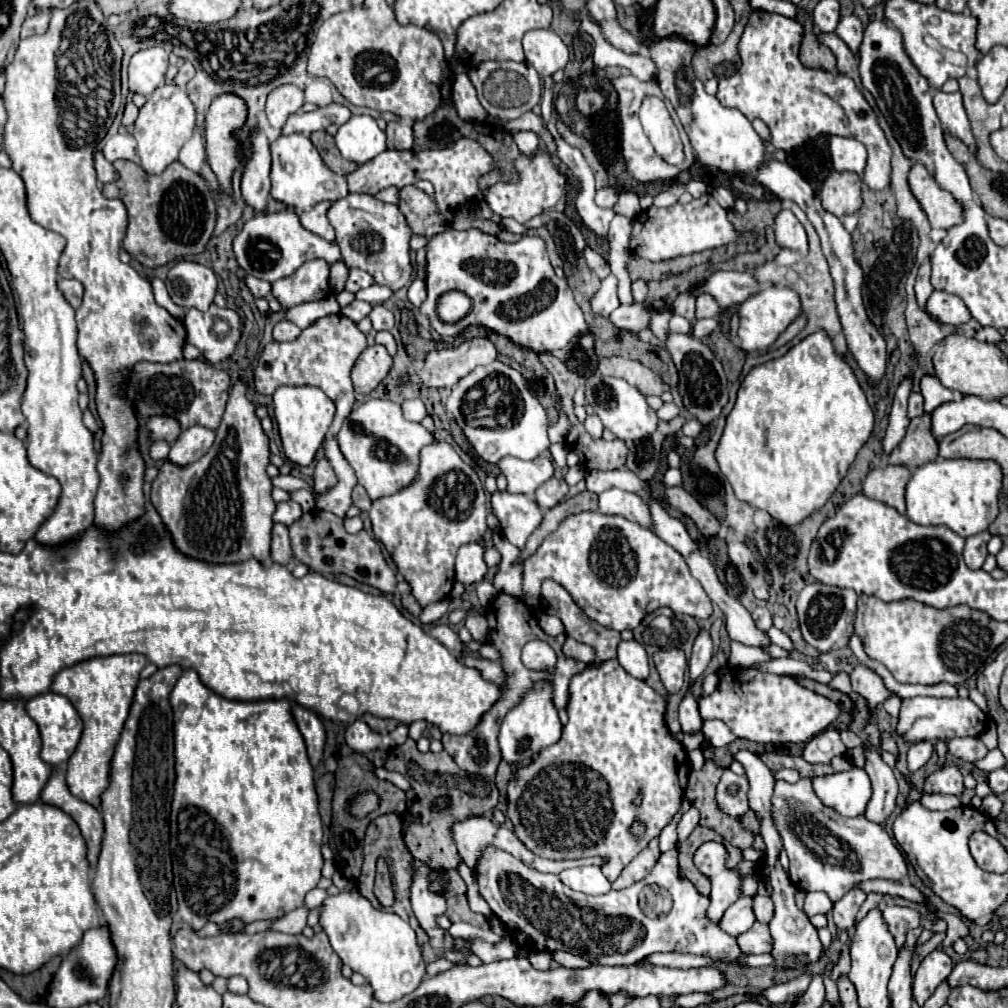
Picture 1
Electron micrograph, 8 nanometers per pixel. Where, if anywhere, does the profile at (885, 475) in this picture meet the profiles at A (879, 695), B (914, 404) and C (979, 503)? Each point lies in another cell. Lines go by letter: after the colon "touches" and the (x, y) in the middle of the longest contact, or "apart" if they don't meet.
A: apart
B: apart
C: touches (905, 492)

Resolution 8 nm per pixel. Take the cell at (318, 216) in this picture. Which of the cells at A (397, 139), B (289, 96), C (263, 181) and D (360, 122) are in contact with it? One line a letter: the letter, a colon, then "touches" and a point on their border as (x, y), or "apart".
A: apart
B: apart
C: apart
D: apart

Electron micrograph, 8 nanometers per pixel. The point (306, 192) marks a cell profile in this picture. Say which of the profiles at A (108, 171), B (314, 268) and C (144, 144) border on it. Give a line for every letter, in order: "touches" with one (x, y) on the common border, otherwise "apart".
A: apart
B: apart
C: apart

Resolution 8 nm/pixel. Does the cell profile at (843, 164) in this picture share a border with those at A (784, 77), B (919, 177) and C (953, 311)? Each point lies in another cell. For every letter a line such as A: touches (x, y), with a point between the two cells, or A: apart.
A: touches (857, 141)
B: apart
C: apart

